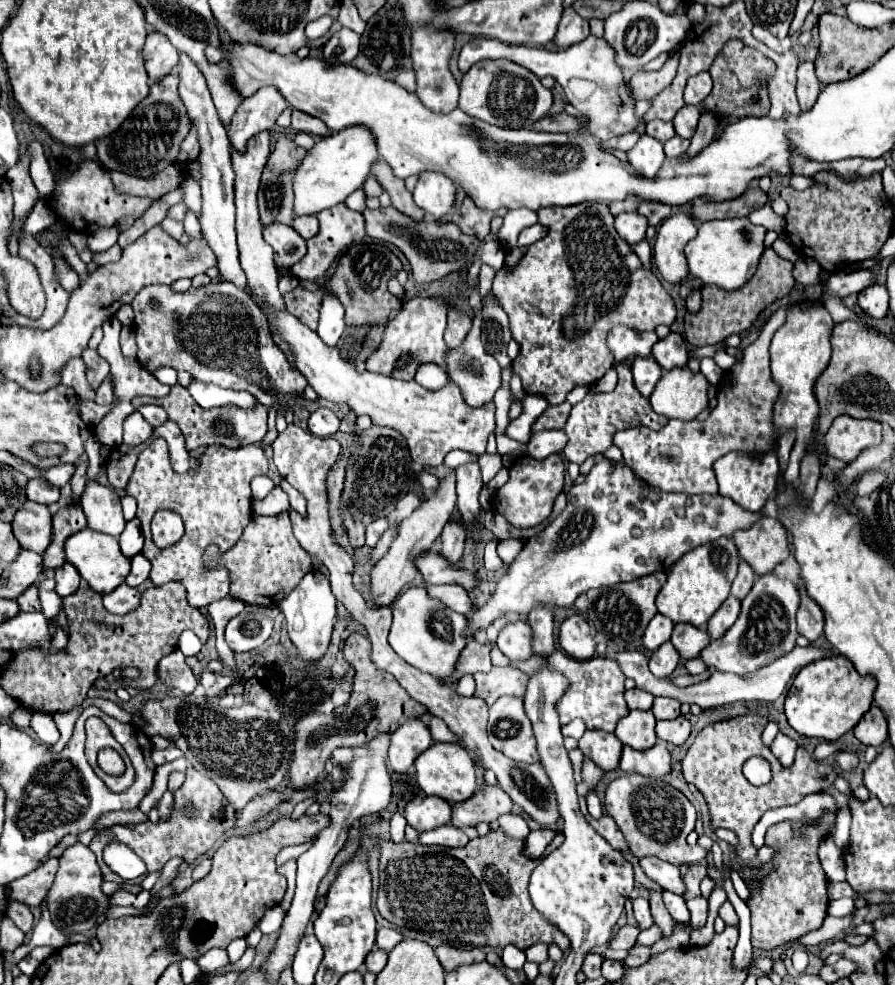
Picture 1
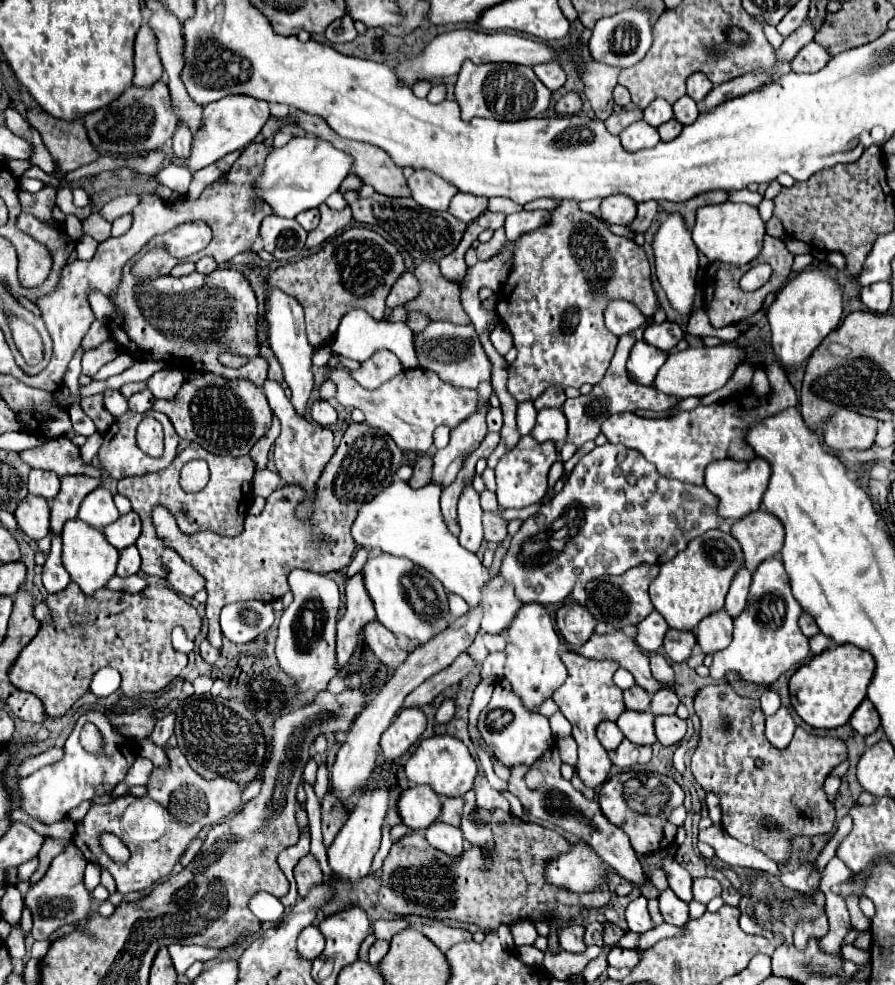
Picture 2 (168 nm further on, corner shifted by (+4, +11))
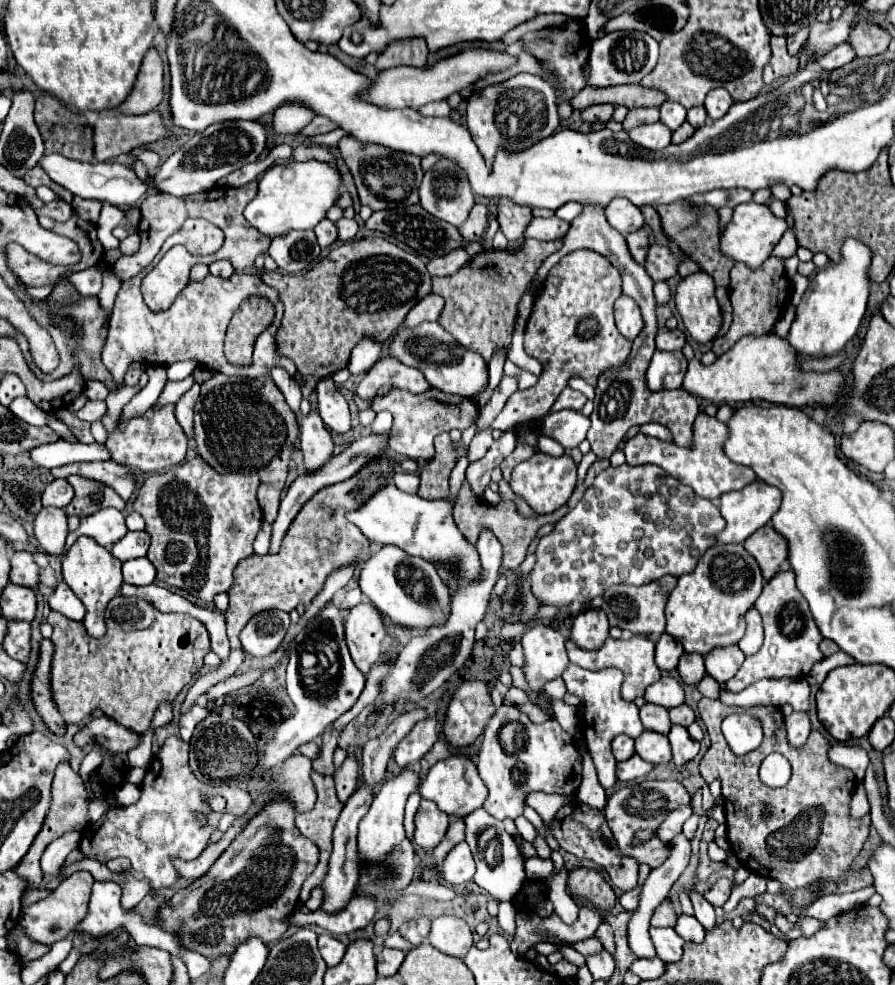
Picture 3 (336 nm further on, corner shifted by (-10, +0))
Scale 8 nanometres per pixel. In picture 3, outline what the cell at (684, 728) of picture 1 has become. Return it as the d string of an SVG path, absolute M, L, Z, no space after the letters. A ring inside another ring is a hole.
M673 726L669 732L669 742L673 748L673 762L675 764L685 764L689 760L693 760L699 752L699 742L693 740L687 732L687 728L683 726Z

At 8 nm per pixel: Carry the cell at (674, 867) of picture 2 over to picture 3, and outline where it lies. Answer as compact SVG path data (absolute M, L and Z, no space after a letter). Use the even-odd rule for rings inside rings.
M691 892L689 898L691 898L693 908L695 908L695 918L701 922L701 926L705 930L715 928L717 922L715 922L715 910L713 910L713 906L699 892Z

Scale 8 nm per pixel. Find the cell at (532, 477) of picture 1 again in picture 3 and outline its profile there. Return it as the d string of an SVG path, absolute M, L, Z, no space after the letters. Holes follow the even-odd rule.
M537 452L527 462L519 464L513 470L513 478L511 478L513 492L519 494L521 498L525 498L527 504L537 514L549 514L549 512L555 512L557 508L561 508L573 494L575 484L577 484L577 466L571 460L571 456L567 456L567 454L561 458L553 458L549 454Z

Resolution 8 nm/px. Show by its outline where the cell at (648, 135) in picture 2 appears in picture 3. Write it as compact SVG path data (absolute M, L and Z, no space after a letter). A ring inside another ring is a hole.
M663 122L639 124L629 130L629 136L635 144L647 150L663 150L671 144L671 130Z

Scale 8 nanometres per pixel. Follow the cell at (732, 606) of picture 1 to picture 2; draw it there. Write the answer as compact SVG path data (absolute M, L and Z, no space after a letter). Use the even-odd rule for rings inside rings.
M725 607L705 617L705 621L701 621L701 625L697 625L695 629L697 643L701 645L703 653L715 653L719 649L725 649L731 641L731 633L733 619L729 617L729 613L725 613Z

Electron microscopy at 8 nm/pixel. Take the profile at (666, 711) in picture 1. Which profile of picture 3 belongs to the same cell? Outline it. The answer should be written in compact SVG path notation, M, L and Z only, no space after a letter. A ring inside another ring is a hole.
M681 704L681 706L677 706L677 708L671 708L671 710L669 710L669 718L671 718L673 724L685 726L685 728L695 722L695 714L693 714L693 710L691 710L687 704Z

